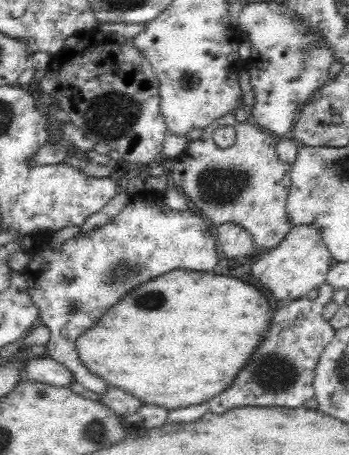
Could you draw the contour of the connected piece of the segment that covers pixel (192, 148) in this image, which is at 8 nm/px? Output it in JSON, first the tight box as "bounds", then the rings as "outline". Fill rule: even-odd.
{"bounds":[169,114,293,250],"outline":[[[227,114],[226,116],[221,116],[219,120],[215,120],[212,124],[209,124],[207,128],[203,129],[202,135],[199,139],[192,140],[188,143],[185,152],[175,158],[175,165],[169,171],[171,174],[171,180],[173,180],[173,186],[175,186],[181,193],[185,195],[188,204],[191,208],[196,211],[200,216],[202,216],[206,221],[211,224],[211,226],[219,226],[220,224],[225,223],[235,223],[239,226],[247,229],[247,232],[251,233],[251,237],[253,237],[253,241],[255,241],[255,248],[259,248],[261,250],[267,250],[271,248],[275,248],[285,237],[286,234],[293,227],[291,226],[291,221],[289,221],[289,215],[287,215],[286,204],[288,201],[288,195],[291,189],[291,177],[290,170],[291,164],[281,161],[277,152],[275,151],[275,146],[280,141],[280,137],[272,135],[271,133],[265,133],[258,126],[251,126],[247,121],[238,122],[232,114]],[[223,126],[233,126],[236,131],[236,139],[235,142],[229,147],[222,149],[217,143],[214,141],[214,132],[219,130]]]}

